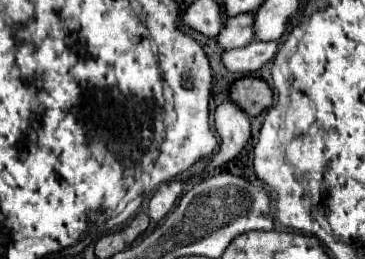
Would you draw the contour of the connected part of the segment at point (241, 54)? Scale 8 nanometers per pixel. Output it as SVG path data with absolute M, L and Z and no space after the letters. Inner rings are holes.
M252 41L246 47L224 51L222 53L222 63L230 73L248 75L248 73L258 71L268 61L272 61L276 51L278 51L278 43L276 41L270 41L270 43Z

